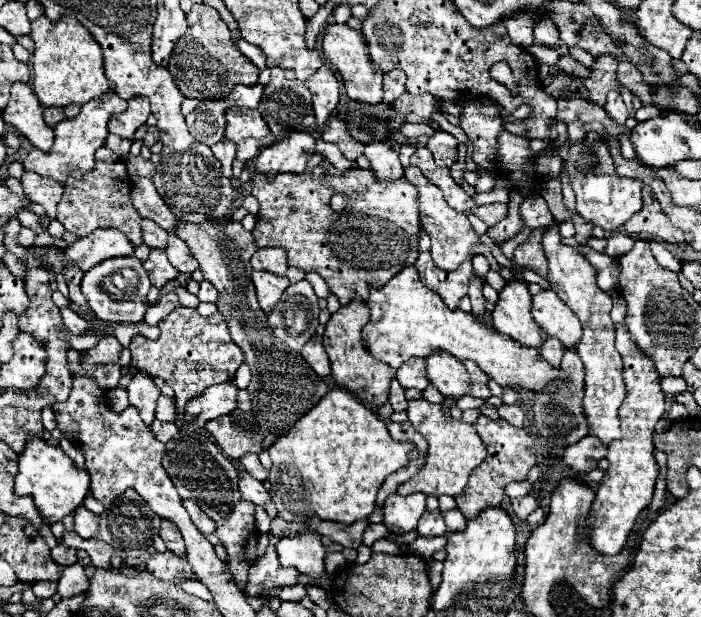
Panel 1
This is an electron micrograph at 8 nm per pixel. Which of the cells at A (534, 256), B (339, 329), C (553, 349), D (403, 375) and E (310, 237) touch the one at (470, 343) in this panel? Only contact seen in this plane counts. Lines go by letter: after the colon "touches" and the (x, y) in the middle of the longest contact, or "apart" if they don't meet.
A: apart
B: touches (366, 344)
C: touches (545, 361)
D: touches (409, 359)
E: touches (386, 282)

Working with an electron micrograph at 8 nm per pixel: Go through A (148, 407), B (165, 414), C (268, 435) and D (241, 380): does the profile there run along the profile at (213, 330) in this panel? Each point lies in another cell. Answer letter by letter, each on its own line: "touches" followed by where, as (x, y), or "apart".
A: touches (143, 371)
B: touches (174, 409)
C: touches (230, 334)
D: touches (236, 370)

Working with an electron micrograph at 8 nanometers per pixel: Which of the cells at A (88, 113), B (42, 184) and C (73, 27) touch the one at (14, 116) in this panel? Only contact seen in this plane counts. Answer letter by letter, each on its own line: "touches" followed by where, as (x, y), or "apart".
A: touches (51, 143)
B: apart
C: touches (36, 96)

